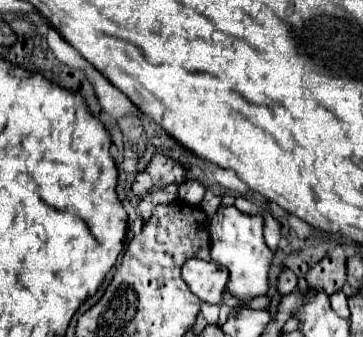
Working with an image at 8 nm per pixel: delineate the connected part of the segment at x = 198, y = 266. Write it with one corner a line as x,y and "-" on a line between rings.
188,259
182,267
182,279
204,303
220,303
228,281
228,271
204,259

